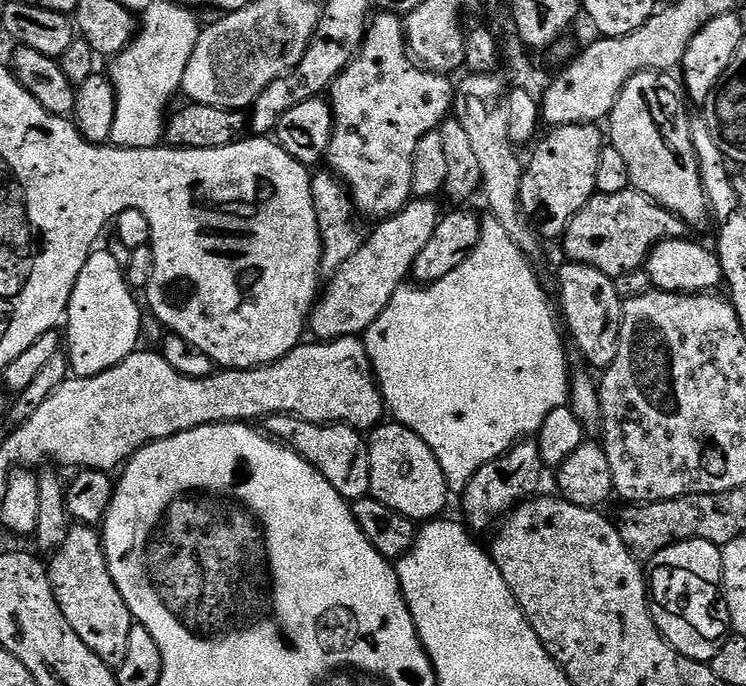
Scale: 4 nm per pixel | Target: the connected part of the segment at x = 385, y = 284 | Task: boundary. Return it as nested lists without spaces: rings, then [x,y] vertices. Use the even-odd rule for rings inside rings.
[[[413,198],[398,214],[381,219],[380,224],[357,248],[355,254],[335,269],[332,285],[323,289],[310,317],[310,332],[317,341],[341,340],[344,336],[359,337],[367,332],[378,314],[386,310],[390,298],[404,287],[418,254],[426,250],[426,242],[436,233],[442,211],[432,198]]]

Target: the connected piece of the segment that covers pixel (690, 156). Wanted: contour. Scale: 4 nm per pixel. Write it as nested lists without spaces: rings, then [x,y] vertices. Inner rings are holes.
[[[649,70],[647,72],[640,72],[634,78],[630,78],[630,82],[626,82],[626,86],[622,90],[622,94],[618,98],[618,102],[614,106],[610,117],[610,123],[612,123],[612,140],[611,143],[619,149],[624,161],[628,163],[628,174],[631,183],[635,185],[641,192],[647,193],[652,200],[657,200],[664,208],[670,209],[683,219],[690,218],[692,220],[700,220],[704,216],[704,211],[709,211],[710,205],[708,202],[708,195],[704,190],[704,174],[702,171],[702,165],[700,162],[700,154],[698,151],[698,144],[692,141],[692,124],[688,121],[688,112],[684,109],[686,105],[686,93],[684,86],[679,75],[673,74],[668,70]]]

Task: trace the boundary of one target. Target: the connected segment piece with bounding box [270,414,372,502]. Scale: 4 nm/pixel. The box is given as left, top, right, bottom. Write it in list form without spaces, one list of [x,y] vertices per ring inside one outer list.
[[[291,414],[273,415],[270,423],[273,428],[271,431],[277,437],[285,438],[289,443],[296,445],[333,484],[342,486],[342,491],[349,501],[359,501],[367,493],[364,491],[369,491],[372,466],[368,463],[365,439],[363,442],[360,438],[361,433],[355,427],[342,422],[335,426],[321,426],[319,423],[307,422]]]

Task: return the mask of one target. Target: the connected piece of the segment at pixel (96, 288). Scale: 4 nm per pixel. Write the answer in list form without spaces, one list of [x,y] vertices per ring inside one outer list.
[[[93,251],[89,256],[68,303],[66,340],[72,343],[70,356],[73,361],[90,359],[92,344],[139,345],[136,344],[140,340],[140,304],[136,301],[137,293],[128,283],[128,273],[122,260],[120,262],[112,252],[100,251]]]

